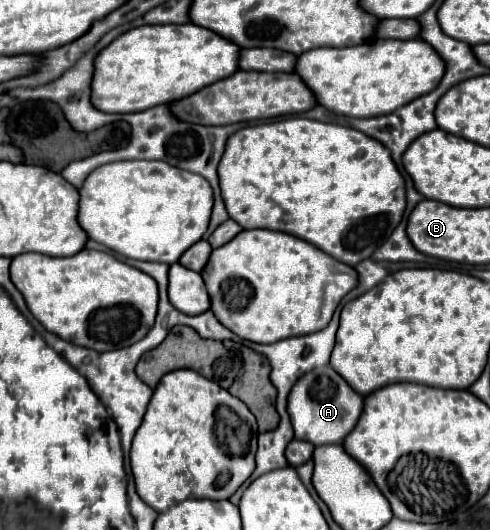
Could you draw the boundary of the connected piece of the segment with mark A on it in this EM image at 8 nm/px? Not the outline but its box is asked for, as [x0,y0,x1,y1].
[287,366,363,446]

